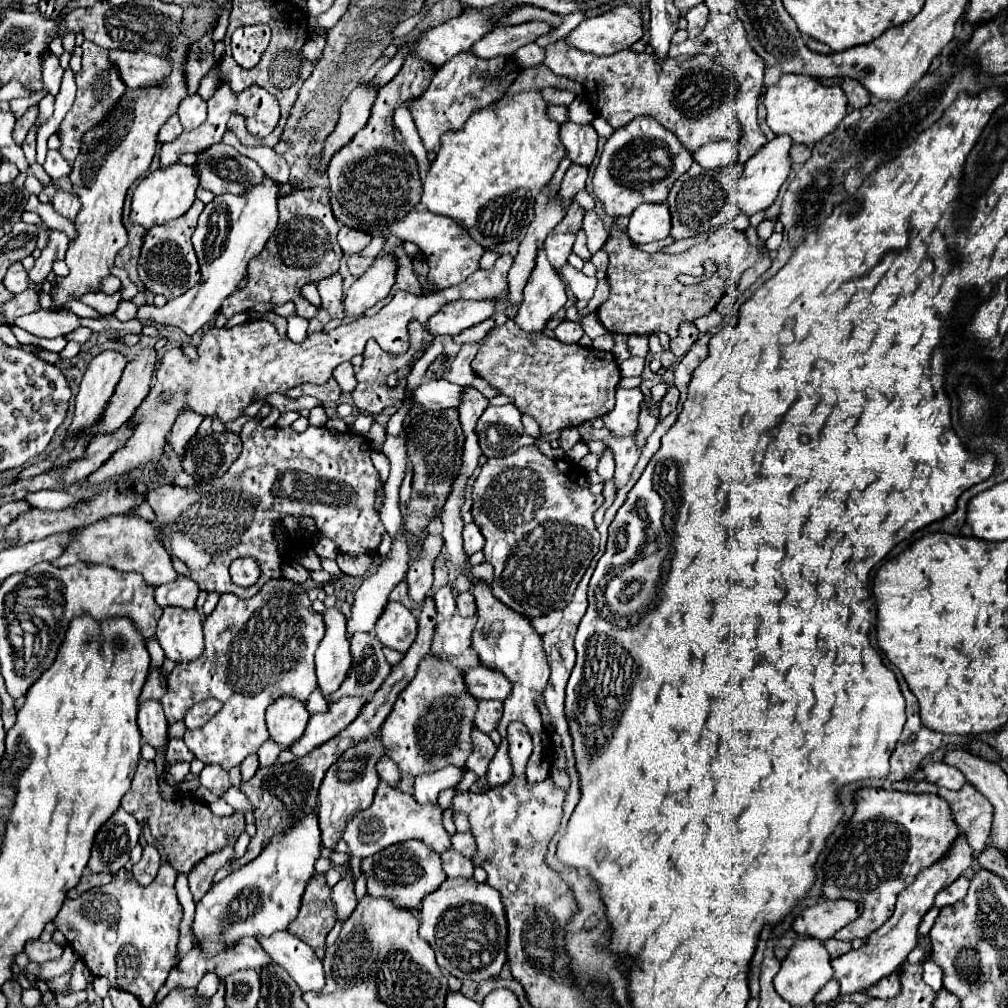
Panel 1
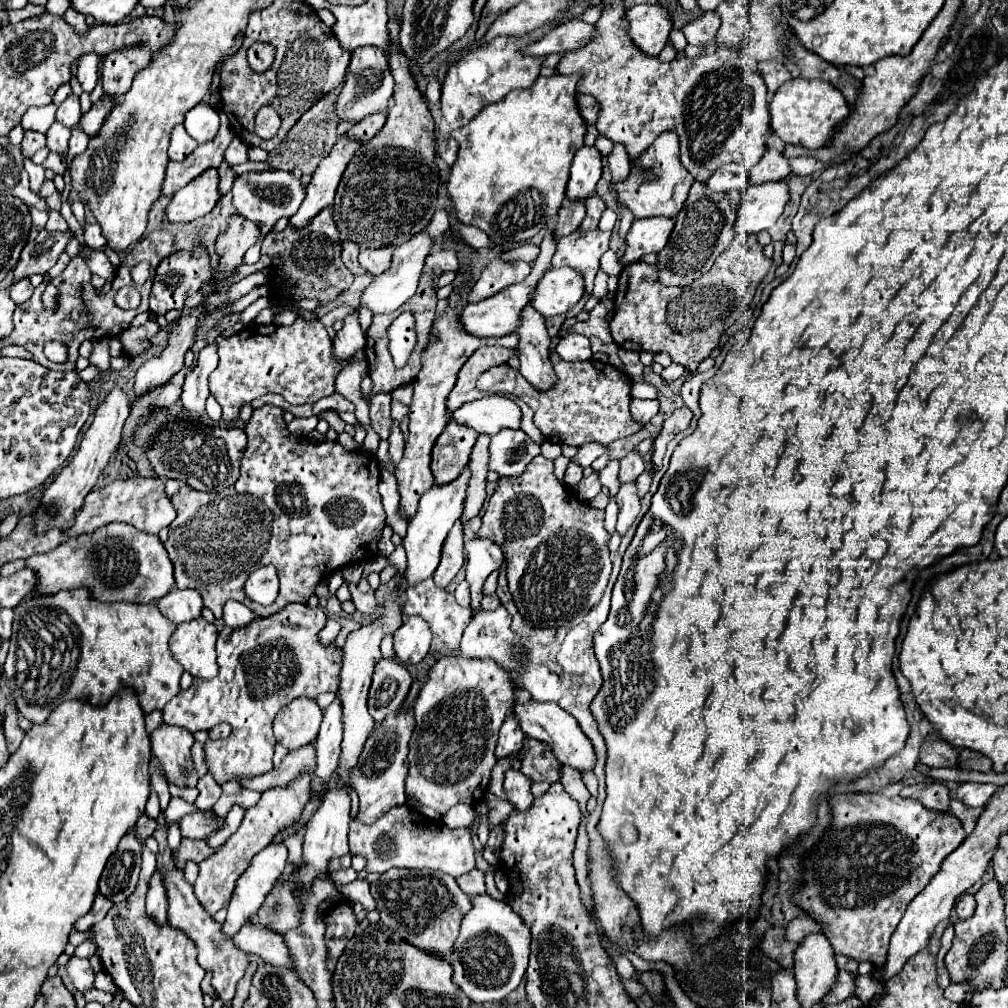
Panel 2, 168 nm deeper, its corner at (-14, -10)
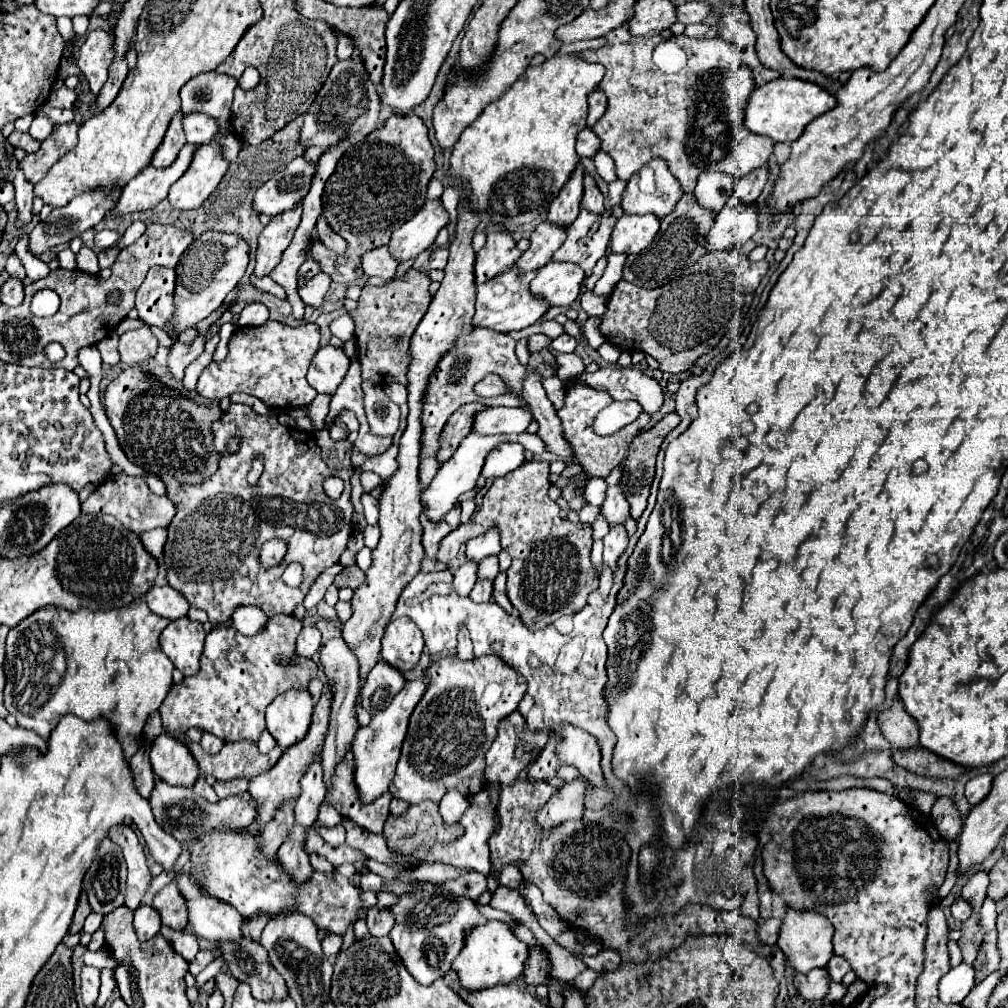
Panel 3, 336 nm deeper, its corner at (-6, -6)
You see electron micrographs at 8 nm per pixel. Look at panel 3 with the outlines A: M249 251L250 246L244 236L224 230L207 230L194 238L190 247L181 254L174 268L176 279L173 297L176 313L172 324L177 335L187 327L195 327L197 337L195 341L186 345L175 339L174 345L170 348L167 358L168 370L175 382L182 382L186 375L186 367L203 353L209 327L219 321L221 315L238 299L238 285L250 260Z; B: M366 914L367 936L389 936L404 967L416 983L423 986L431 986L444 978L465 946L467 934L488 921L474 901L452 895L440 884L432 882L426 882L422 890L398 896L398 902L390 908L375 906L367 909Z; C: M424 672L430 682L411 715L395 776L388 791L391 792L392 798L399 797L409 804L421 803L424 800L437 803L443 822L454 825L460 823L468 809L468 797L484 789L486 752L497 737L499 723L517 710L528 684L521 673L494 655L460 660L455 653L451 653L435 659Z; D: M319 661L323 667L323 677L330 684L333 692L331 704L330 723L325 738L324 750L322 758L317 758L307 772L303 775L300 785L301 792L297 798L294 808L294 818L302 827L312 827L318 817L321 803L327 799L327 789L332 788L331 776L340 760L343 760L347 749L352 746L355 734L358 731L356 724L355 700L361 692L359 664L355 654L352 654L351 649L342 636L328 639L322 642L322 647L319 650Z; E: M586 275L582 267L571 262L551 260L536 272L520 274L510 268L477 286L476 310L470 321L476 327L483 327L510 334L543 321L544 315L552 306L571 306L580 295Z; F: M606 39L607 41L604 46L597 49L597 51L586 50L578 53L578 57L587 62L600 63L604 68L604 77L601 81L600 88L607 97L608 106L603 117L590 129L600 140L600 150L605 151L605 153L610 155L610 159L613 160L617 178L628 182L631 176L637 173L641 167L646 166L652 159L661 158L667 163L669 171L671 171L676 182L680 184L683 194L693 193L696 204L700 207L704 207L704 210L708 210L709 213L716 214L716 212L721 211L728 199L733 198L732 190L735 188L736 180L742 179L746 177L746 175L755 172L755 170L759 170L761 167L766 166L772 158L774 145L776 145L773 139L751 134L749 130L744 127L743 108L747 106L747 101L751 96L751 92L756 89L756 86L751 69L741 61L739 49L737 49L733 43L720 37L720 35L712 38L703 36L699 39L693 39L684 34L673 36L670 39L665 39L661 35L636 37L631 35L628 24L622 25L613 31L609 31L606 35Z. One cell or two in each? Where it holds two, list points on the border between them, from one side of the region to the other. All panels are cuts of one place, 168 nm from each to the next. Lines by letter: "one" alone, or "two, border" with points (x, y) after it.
A: two, border (237, 288), (233, 288), (225, 296), (222, 304), (203, 318), (196, 327)
B: two, border (390, 908), (395, 921), (388, 935)
C: two, border (468, 796), (453, 788), (438, 803)
D: two, border (321, 759), (322, 783), (326, 789)
E: two, border (536, 272), (529, 283), (529, 288), (551, 306)
F: two, border (735, 180), (727, 173), (705, 171), (697, 178), (693, 192)

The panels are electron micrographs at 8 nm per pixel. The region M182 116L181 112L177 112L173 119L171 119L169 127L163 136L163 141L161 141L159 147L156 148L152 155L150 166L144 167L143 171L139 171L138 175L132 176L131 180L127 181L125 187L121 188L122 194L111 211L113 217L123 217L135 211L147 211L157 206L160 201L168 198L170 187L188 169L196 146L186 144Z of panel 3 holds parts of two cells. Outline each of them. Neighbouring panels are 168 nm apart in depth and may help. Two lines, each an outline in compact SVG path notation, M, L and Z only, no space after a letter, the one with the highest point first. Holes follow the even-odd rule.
M177 112L171 119L169 127L163 136L163 141L161 141L152 155L150 166L162 170L162 168L172 165L175 158L178 157L181 148L186 144L182 116L181 112Z
M185 144L172 165L162 170L147 166L138 175L132 176L111 213L113 217L123 217L130 213L151 209L168 198L170 187L185 173L191 164L195 145Z

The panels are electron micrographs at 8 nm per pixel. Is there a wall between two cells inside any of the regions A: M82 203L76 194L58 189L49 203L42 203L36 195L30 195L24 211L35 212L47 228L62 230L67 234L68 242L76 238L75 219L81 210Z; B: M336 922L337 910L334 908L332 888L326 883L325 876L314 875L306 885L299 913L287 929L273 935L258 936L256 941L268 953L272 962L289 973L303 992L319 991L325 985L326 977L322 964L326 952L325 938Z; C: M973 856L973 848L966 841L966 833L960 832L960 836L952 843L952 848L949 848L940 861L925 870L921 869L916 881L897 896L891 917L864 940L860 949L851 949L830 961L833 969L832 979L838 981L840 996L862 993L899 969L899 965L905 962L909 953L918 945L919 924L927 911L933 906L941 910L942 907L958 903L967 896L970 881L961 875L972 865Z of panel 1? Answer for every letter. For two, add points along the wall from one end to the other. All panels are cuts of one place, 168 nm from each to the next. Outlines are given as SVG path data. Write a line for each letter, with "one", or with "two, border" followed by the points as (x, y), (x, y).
A: two, border (50, 201), (52, 206), (61, 215), (73, 222)
B: two, border (286, 931), (300, 938), (321, 960)
C: two, border (960, 876), (945, 886), (934, 897), (934, 905)

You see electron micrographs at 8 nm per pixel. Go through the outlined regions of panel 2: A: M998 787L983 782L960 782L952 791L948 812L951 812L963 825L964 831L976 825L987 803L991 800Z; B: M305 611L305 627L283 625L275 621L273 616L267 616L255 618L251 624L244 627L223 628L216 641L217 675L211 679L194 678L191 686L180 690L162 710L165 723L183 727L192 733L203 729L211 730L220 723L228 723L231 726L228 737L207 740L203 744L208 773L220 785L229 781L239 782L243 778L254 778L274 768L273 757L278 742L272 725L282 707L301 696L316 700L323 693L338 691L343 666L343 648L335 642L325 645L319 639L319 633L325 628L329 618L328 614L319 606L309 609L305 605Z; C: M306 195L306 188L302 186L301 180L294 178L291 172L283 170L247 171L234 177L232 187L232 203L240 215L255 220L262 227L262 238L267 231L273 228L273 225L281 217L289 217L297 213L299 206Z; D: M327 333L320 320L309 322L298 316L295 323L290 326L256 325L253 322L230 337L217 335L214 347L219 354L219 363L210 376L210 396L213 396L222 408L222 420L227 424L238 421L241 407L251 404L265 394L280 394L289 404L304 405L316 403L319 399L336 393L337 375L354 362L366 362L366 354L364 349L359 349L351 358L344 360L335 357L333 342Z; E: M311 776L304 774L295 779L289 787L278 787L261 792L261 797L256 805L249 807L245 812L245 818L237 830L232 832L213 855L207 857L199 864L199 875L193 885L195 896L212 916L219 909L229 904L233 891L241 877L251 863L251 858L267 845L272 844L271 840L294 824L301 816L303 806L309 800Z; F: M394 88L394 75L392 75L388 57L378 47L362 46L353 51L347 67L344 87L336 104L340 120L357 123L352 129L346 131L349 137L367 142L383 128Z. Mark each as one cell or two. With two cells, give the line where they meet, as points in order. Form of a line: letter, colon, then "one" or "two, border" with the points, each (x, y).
A: two, border (952, 796), (968, 806), (983, 807)
B: one
C: one
D: one
E: one
F: two, border (387, 110), (372, 112), (356, 122)

